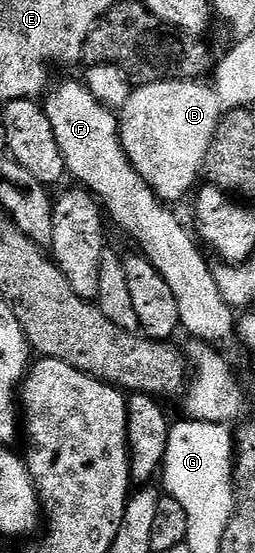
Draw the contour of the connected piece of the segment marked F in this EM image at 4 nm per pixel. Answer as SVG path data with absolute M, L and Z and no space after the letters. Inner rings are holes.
M59 83L46 92L45 110L49 117L49 125L53 125L53 134L57 137L57 145L61 145L61 153L65 157L67 175L75 178L76 184L82 185L99 200L104 212L124 231L132 235L141 246L141 254L148 259L165 277L165 285L173 297L177 297L177 313L182 330L188 331L192 340L208 345L220 345L227 343L237 335L237 315L231 306L221 297L221 291L215 281L212 266L207 265L202 253L195 248L196 240L192 232L183 228L183 223L174 215L172 208L164 203L162 199L155 196L155 191L143 180L133 169L125 149L121 145L119 136L119 120L116 112L110 111L105 105L101 105L89 89L82 83Z

